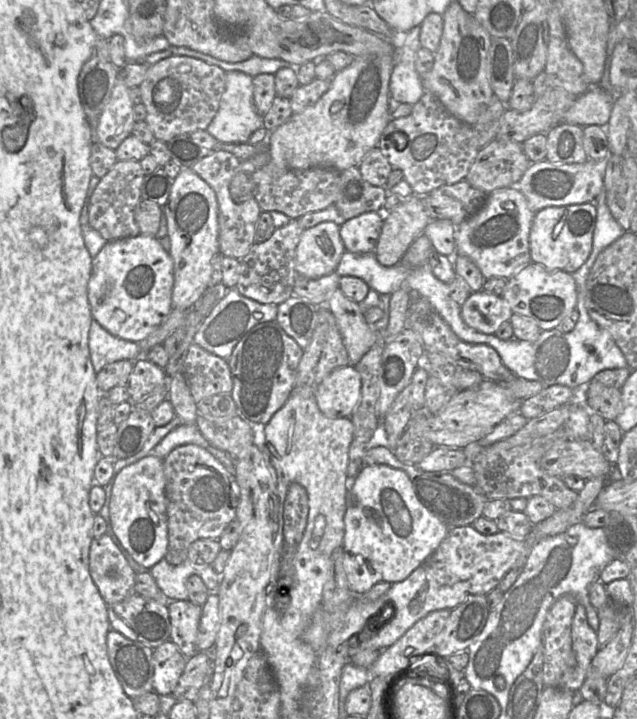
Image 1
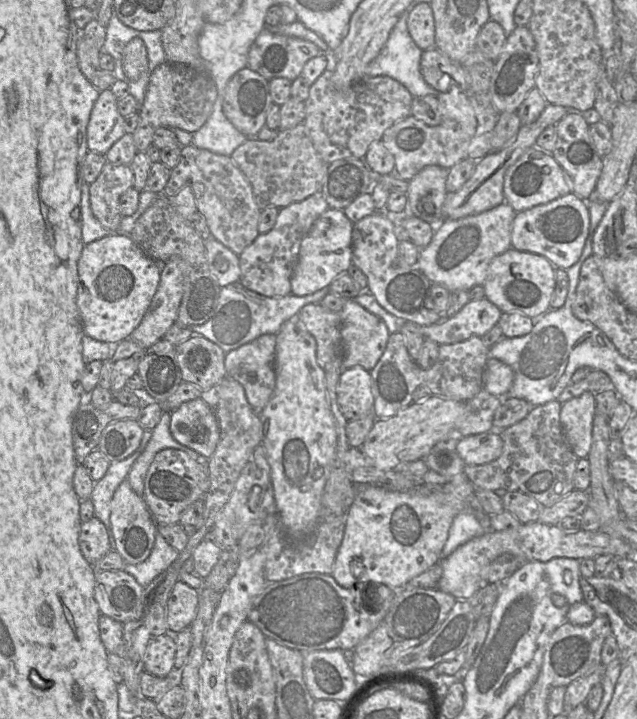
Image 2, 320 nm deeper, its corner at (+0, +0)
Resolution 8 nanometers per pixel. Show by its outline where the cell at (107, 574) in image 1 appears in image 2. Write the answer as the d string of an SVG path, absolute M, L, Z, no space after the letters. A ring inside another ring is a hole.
M95 516L82 522L79 546L84 558L94 566L112 549L108 528Z

